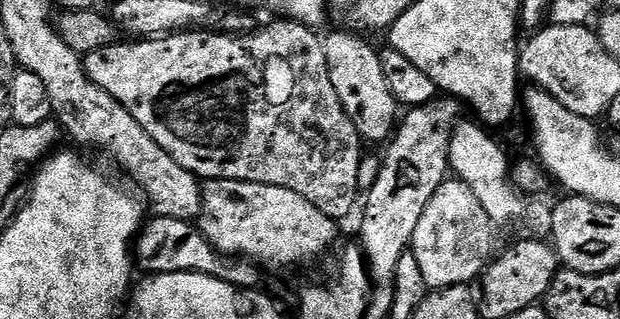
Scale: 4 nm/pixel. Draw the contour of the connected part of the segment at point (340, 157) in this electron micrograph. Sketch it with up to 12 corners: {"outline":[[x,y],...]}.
{"outline":[[279,21],[83,68],[200,180],[342,221],[364,144],[323,39]]}

